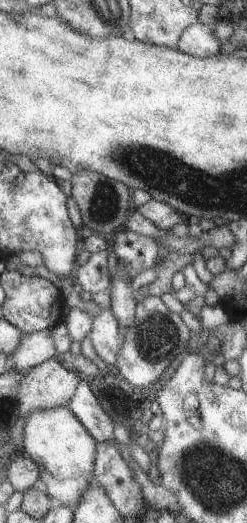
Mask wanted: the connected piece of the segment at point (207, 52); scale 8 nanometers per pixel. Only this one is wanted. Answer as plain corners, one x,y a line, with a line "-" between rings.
195,23
181,37
178,48
187,54
207,58
219,53
223,44
215,36
215,24

